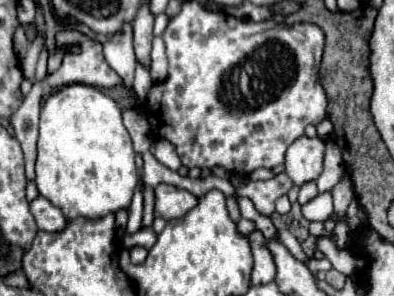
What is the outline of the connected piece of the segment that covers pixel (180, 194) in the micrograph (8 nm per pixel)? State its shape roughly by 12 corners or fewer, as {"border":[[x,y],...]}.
{"border":[[175,185],[155,187],[155,215],[183,217],[197,197]]}

